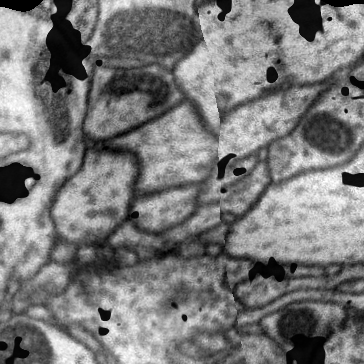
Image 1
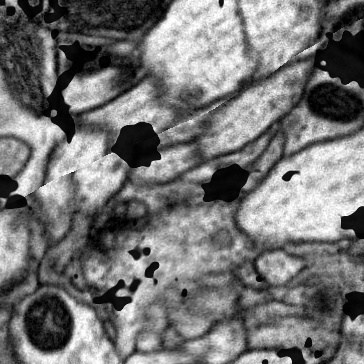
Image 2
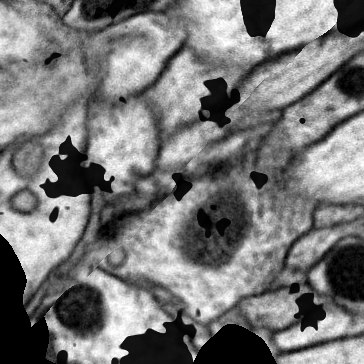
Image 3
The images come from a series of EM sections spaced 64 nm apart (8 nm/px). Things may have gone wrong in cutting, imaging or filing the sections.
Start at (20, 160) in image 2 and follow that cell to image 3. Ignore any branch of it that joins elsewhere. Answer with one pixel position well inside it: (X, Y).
(27, 160)

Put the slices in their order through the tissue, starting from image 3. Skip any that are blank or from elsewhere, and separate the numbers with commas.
3, 1, 2

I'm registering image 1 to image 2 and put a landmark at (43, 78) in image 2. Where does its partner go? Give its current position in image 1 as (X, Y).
(72, 105)

